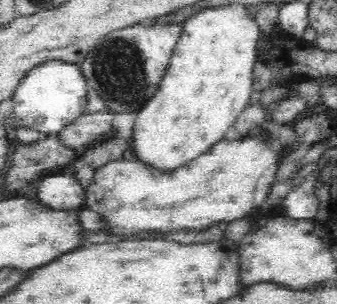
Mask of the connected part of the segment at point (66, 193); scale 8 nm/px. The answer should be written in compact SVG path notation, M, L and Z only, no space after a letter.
M47 175L38 182L37 200L55 209L80 208L85 203L85 190L76 178Z

